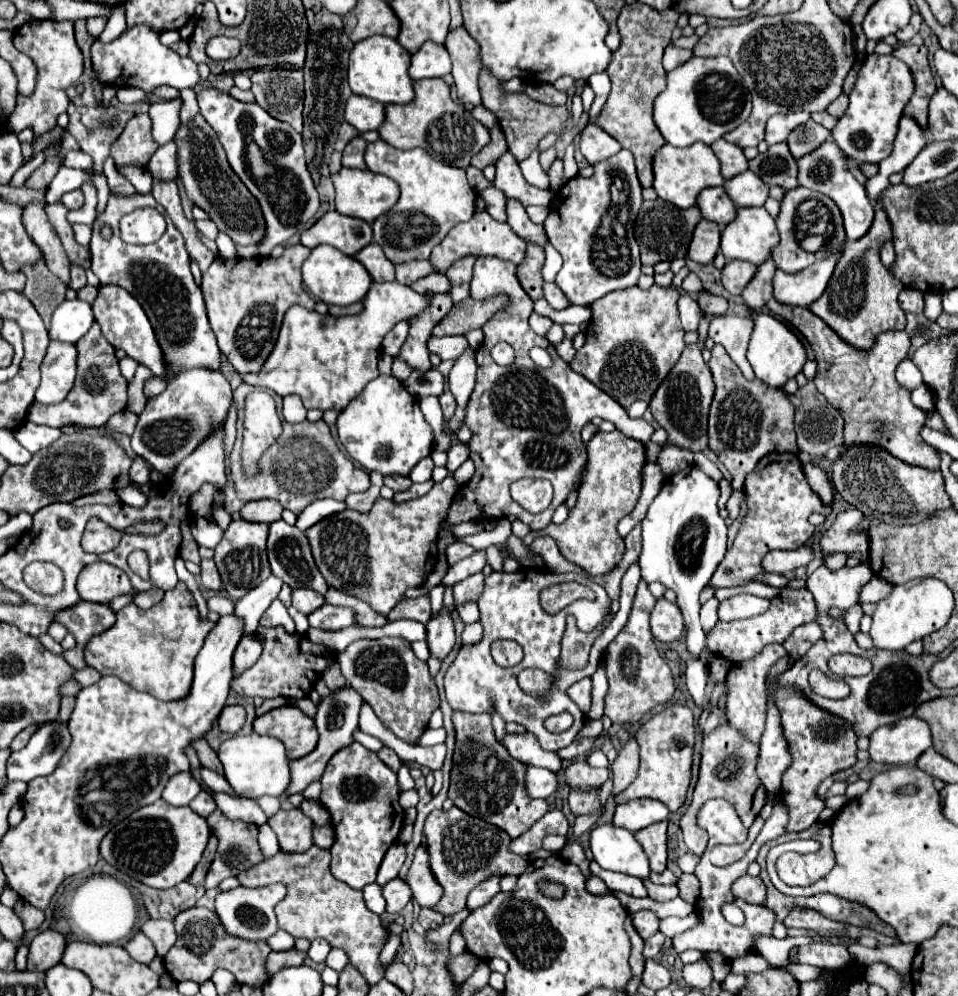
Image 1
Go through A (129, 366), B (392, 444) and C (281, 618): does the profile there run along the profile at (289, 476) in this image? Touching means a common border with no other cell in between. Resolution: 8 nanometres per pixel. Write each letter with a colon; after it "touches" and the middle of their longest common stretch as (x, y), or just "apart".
A: apart
B: touches (360, 466)
C: apart

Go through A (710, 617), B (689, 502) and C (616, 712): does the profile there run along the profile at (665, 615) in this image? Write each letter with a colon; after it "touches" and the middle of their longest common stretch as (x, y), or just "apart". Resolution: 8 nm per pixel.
A: apart
B: touches (683, 619)
C: touches (650, 626)

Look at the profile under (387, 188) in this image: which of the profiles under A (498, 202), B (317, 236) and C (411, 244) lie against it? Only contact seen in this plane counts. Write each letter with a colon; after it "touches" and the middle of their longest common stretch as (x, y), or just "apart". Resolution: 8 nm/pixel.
A: apart
B: touches (353, 216)
C: touches (394, 181)

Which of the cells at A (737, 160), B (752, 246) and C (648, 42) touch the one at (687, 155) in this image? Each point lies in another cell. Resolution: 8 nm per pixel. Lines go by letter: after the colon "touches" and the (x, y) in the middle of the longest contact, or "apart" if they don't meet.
A: touches (718, 161)
B: apart
C: touches (652, 164)

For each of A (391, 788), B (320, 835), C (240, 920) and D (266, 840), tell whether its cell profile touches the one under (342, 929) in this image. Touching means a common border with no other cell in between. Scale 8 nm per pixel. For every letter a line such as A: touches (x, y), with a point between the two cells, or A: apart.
A: touches (339, 879)
B: touches (320, 847)
C: touches (277, 903)
D: touches (273, 855)

